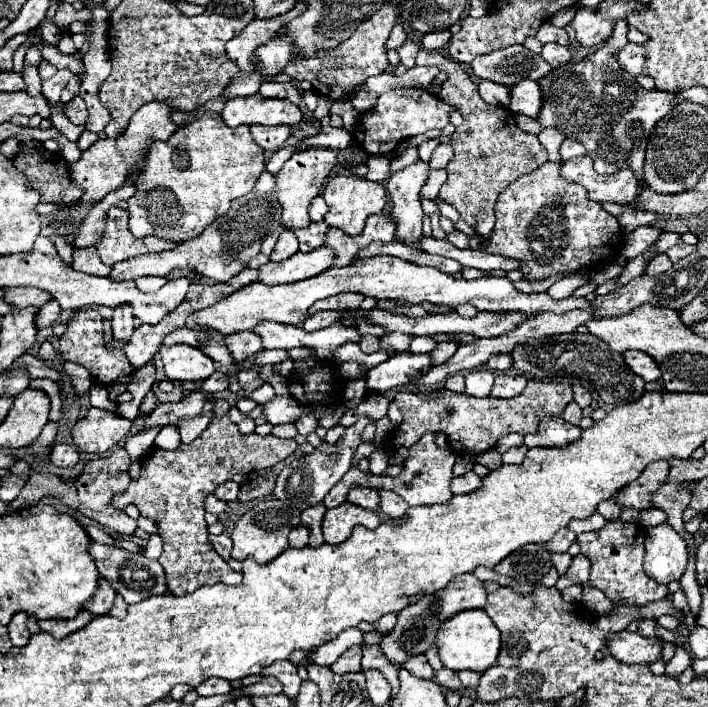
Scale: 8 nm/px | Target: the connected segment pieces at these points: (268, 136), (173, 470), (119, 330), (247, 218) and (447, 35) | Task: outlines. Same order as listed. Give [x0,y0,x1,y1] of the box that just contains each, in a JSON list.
[[250,126,290,150],[112,418,298,546],[112,304,134,342],[108,170,280,282],[422,30,452,50]]

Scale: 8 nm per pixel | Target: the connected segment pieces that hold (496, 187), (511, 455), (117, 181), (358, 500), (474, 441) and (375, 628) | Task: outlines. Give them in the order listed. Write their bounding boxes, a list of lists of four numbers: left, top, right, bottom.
[[416,49,548,236],[502,444,528,464],[70,102,186,204],[346,484,378,510],[390,380,572,456],[360,614,398,636]]

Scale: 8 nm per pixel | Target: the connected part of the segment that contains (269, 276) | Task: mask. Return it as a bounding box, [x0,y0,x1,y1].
[258,246,336,286]

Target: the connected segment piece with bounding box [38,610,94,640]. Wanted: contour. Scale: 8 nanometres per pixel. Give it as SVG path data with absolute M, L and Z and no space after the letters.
M80 610L78 616L74 616L74 618L70 618L70 620L40 620L38 624L40 624L40 630L44 630L44 632L48 632L48 634L52 634L54 638L60 640L60 638L64 638L64 636L68 636L68 634L84 628L92 618L94 618L94 616L92 616L90 612Z

